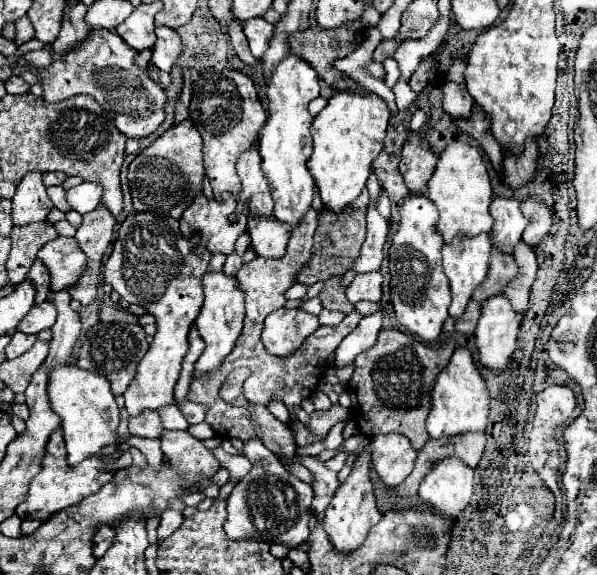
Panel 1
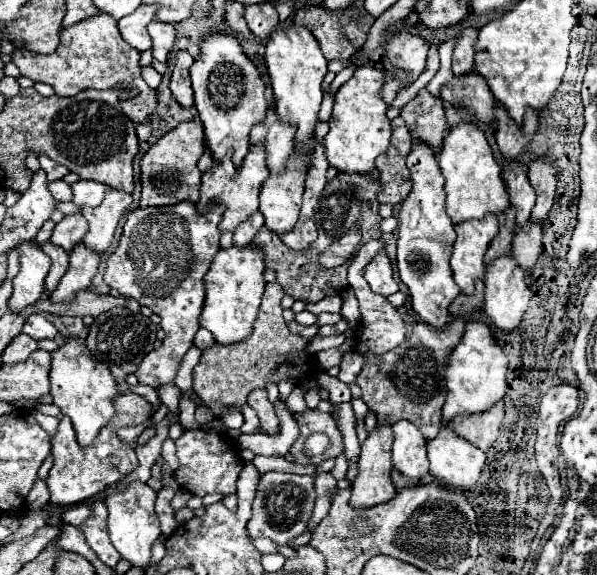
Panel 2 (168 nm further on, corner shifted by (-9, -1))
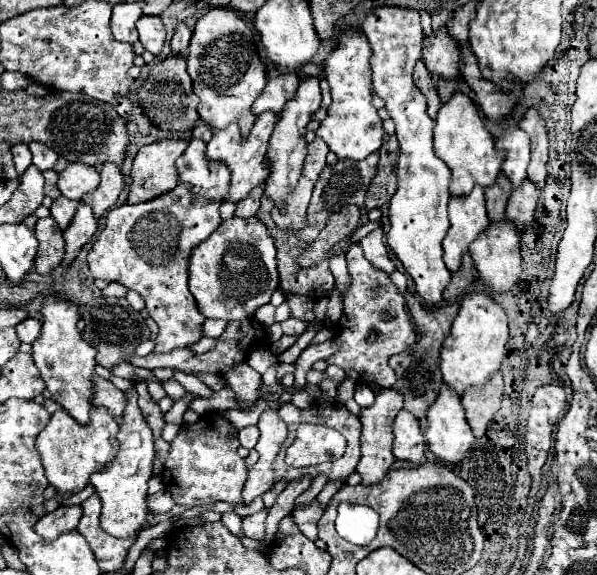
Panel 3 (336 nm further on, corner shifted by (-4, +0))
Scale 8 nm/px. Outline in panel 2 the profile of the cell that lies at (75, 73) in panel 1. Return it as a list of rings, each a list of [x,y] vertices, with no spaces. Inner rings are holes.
[[[98,13],[94,17],[88,17],[86,21],[78,21],[78,25],[72,27],[62,27],[60,45],[52,55],[36,55],[24,49],[14,49],[10,57],[24,77],[52,85],[56,95],[60,97],[70,97],[84,89],[110,89],[116,83],[124,83],[140,91],[138,97],[120,101],[124,113],[134,123],[148,121],[148,117],[156,109],[156,91],[150,89],[140,75],[140,53],[122,39],[116,27],[116,19],[106,13]]]

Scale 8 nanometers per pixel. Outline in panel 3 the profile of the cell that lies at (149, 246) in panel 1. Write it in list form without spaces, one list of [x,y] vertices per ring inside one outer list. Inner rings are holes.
[[[193,138],[189,142],[187,152],[177,160],[177,166],[177,188],[145,204],[123,204],[113,208],[107,214],[105,228],[87,256],[93,278],[119,282],[143,296],[147,312],[159,326],[153,350],[157,354],[191,346],[201,338],[205,318],[197,312],[195,298],[189,292],[187,268],[193,248],[219,228],[219,206],[229,188],[229,170],[225,164],[205,160],[205,142],[201,140]]]

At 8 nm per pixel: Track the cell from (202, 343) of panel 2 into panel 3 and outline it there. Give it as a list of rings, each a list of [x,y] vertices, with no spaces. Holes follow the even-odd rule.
[[[205,320],[203,324],[203,336],[205,338],[217,338],[225,330],[225,320]]]

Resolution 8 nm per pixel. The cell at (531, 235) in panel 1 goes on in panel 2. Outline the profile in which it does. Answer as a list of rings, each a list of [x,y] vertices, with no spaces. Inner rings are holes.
[[[532,157],[528,165],[528,177],[536,189],[536,205],[532,209],[532,221],[544,221],[554,205],[554,189],[556,189],[556,177],[554,177],[554,167],[542,159],[542,157]]]

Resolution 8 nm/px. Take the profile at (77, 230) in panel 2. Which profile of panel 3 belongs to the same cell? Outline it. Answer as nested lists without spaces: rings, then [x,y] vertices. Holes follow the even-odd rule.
[[[59,196],[53,202],[53,206],[51,206],[51,218],[57,222],[57,228],[65,230],[71,224],[71,220],[73,220],[73,216],[77,212],[77,206],[79,206],[79,202],[73,202],[73,200],[65,198],[65,196]]]

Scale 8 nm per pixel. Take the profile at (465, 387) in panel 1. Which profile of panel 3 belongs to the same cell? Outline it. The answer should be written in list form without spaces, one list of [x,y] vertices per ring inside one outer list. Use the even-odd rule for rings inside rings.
[[[481,292],[465,296],[459,314],[453,320],[451,334],[445,338],[441,348],[439,366],[443,382],[459,396],[463,396],[463,392],[471,386],[483,388],[491,380],[491,376],[499,372],[499,366],[507,356],[505,342],[507,342],[507,316],[501,310],[501,306]]]

